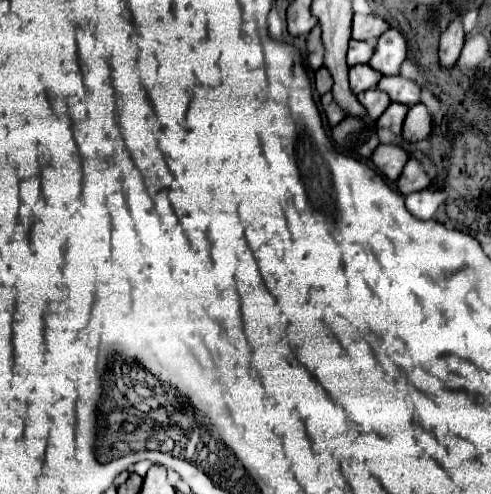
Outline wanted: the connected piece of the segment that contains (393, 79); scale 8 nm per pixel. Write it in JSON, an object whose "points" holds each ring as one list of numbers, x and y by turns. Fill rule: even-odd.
{"points":[[383,76,377,88,387,92,393,102,401,102,409,106,417,104,421,98,421,88,413,80,403,78,403,76]]}

